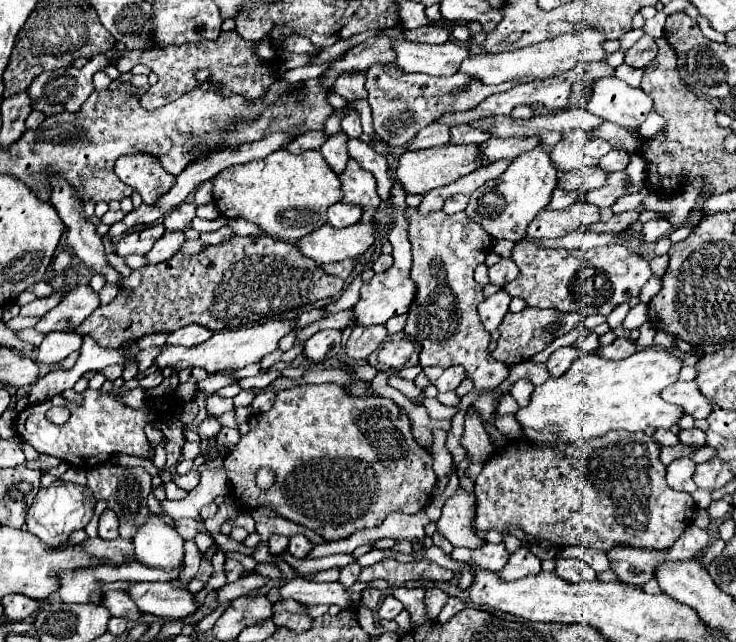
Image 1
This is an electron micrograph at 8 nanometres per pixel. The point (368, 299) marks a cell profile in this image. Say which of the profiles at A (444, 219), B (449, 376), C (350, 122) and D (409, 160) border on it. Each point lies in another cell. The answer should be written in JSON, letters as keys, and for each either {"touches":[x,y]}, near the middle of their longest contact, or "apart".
{"A":{"touches":[411,260]},"B":"apart","C":{"touches":[360,119]},"D":{"touches":[402,186]}}

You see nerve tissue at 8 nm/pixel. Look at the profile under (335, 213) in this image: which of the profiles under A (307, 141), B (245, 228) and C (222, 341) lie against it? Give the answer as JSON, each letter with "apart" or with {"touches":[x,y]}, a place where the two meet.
{"A":"apart","B":"apart","C":"apart"}

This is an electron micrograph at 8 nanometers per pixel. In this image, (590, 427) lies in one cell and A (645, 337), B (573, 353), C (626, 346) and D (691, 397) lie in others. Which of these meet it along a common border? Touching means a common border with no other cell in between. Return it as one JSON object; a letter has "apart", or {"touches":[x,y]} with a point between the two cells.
{"A":{"touches":[646,348]},"B":{"touches":[568,368]},"C":{"touches":[623,358]},"D":{"touches":[670,402]}}

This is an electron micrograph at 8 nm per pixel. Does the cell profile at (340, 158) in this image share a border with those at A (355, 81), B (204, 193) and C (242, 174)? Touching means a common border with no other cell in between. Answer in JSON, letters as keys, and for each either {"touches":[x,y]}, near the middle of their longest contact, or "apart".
{"A":"apart","B":"apart","C":{"touches":[327,163]}}

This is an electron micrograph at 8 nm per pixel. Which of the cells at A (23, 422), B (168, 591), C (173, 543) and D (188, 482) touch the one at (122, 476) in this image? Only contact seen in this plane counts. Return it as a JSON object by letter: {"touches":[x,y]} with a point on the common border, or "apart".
{"A":{"touches":[96,465]},"B":"apart","C":{"touches":[141,526]},"D":"apart"}

